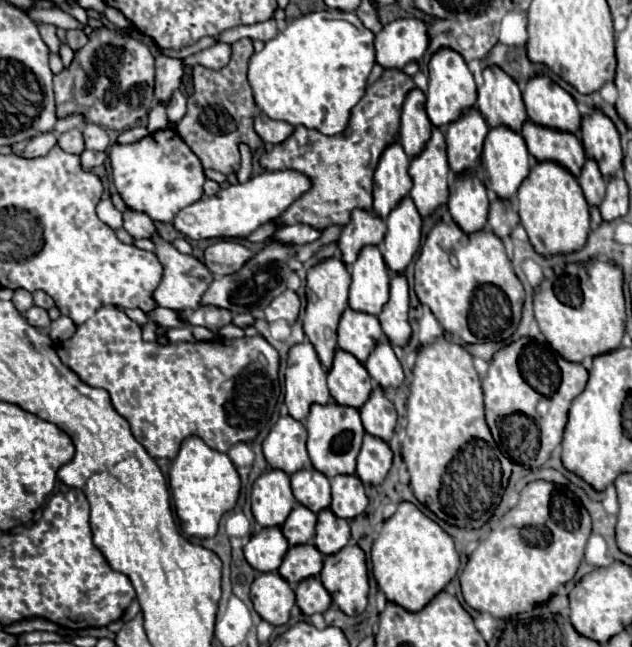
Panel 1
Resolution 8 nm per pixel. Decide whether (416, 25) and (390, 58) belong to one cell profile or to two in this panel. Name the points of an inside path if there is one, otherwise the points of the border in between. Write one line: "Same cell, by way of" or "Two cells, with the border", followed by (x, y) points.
Same cell, by way of (402, 57)

